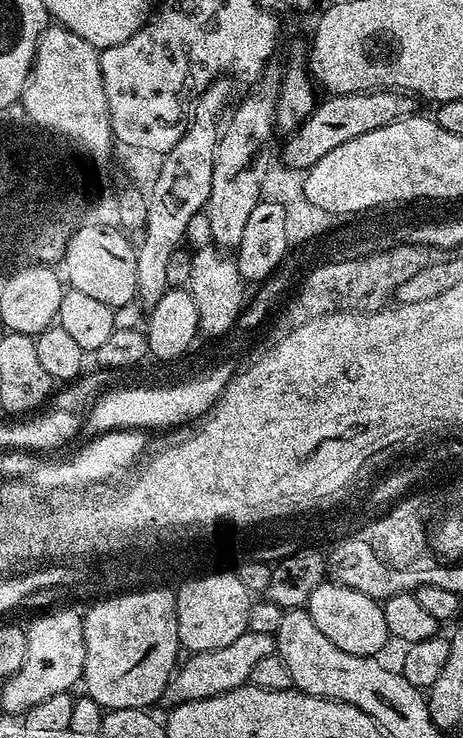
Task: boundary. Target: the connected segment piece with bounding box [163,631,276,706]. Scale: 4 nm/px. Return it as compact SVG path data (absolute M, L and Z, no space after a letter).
M244 632L242 638L230 642L230 646L222 646L222 650L206 650L194 652L187 657L188 661L181 663L173 671L164 691L163 699L169 700L169 705L194 702L202 698L214 698L218 694L226 694L235 688L243 688L248 684L250 670L262 658L270 658L276 651L276 637L273 634L254 634Z

